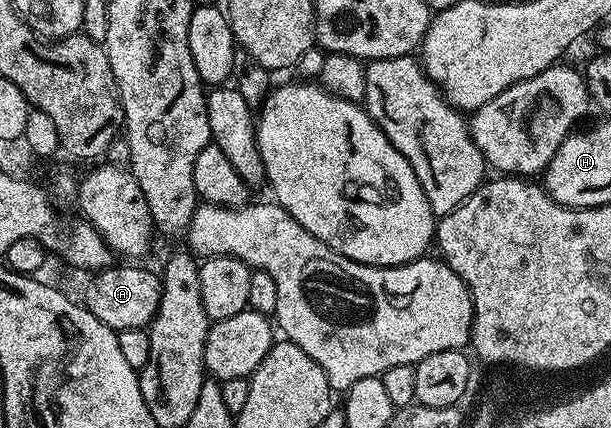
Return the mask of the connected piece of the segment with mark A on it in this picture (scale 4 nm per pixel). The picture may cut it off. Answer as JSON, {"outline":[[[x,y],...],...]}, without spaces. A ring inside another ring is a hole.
{"outline":[[[110,265],[92,276],[93,279],[85,287],[85,299],[83,305],[103,325],[107,325],[112,331],[123,329],[148,328],[152,323],[155,313],[159,309],[161,300],[161,277],[155,270],[148,271],[141,265],[129,265],[133,267],[117,267]]]}

